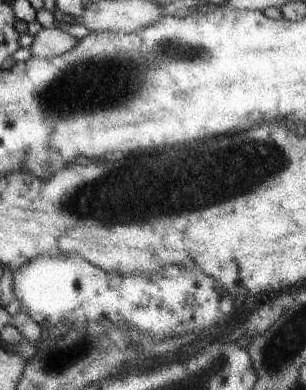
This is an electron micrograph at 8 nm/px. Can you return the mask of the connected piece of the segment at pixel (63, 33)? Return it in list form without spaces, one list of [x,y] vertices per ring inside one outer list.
[[[64,26],[42,28],[35,36],[29,50],[33,58],[52,59],[70,51],[78,40],[70,35]]]

